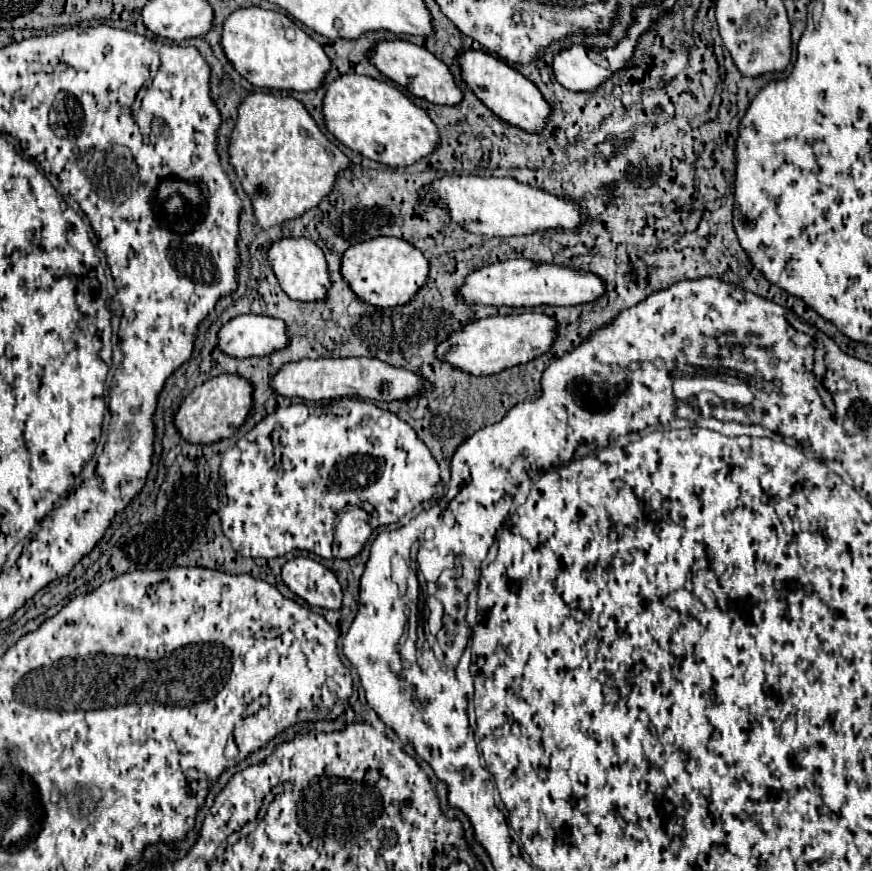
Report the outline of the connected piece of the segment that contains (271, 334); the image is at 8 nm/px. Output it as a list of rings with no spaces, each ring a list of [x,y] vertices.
[[[236,316],[218,330],[218,348],[234,358],[266,356],[288,344],[286,326],[268,316]]]

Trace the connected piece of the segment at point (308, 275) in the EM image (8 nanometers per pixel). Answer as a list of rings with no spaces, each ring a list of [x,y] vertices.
[[[282,238],[282,240],[274,242],[268,250],[268,262],[270,262],[272,272],[278,278],[280,288],[292,300],[314,302],[314,300],[322,300],[326,296],[328,286],[330,286],[328,266],[326,266],[322,250],[310,238]]]

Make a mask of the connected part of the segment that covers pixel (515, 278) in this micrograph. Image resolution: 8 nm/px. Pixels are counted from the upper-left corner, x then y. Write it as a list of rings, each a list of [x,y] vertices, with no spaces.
[[[502,260],[470,272],[464,284],[456,290],[460,300],[468,306],[510,306],[510,308],[532,308],[532,306],[572,306],[596,300],[604,292],[604,282],[594,274],[580,274],[572,268],[556,264],[534,264],[530,260]]]

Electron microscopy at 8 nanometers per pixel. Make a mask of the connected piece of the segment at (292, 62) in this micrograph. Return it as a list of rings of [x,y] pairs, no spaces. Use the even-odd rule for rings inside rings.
[[[264,8],[234,10],[222,26],[222,50],[236,72],[250,84],[272,90],[316,90],[330,68],[328,56],[318,42],[300,30],[288,16]]]

